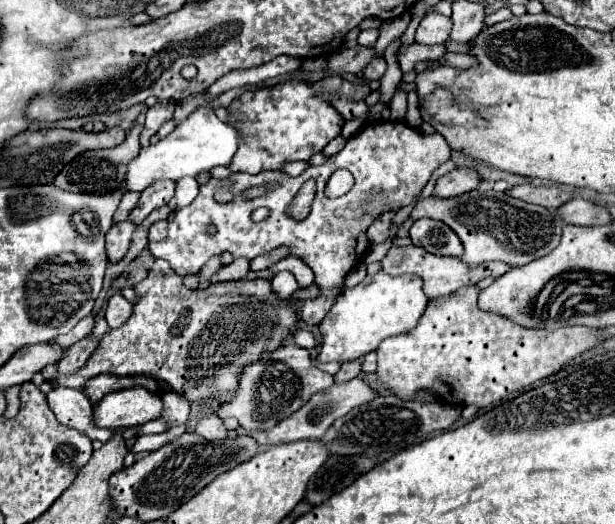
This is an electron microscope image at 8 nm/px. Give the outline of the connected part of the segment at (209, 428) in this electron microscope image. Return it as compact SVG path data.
M211 415L211 417L205 417L199 425L197 425L197 433L207 439L207 441L225 441L229 437L227 429L223 427L221 419L217 415Z

